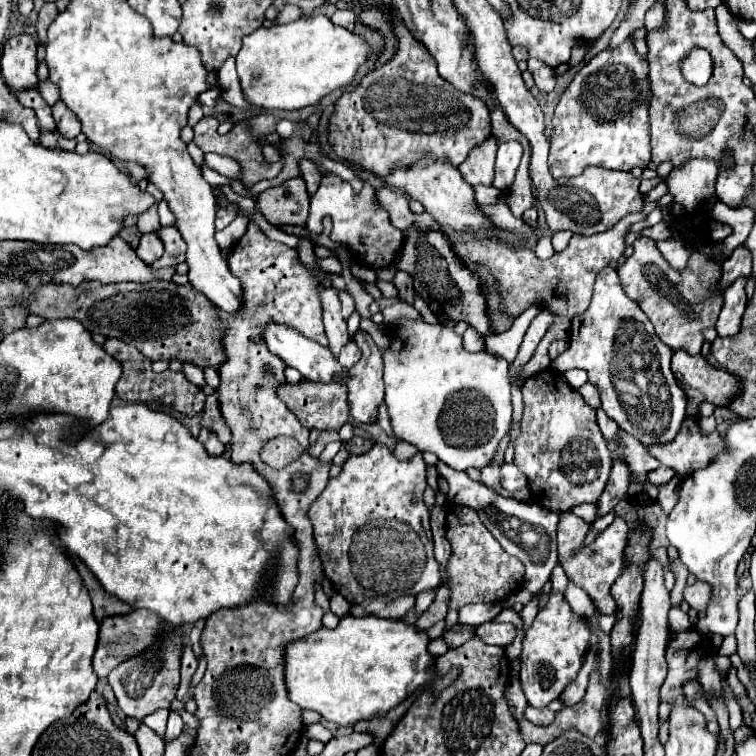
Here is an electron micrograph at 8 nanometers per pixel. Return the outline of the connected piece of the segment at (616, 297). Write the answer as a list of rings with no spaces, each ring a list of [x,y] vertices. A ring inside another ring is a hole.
[[[607,266],[599,272],[599,276],[595,280],[593,300],[591,300],[591,306],[587,308],[587,312],[581,314],[579,318],[571,320],[569,344],[571,346],[557,360],[553,360],[551,366],[559,372],[565,372],[571,368],[585,370],[589,374],[589,382],[595,384],[601,394],[603,410],[607,412],[607,416],[611,420],[615,420],[619,424],[621,430],[633,434],[645,446],[667,444],[677,436],[677,432],[685,420],[687,396],[683,394],[683,390],[679,388],[679,384],[675,382],[675,376],[671,372],[673,350],[657,338],[649,318],[639,310],[637,302],[633,302],[623,292],[617,272],[611,266]]]

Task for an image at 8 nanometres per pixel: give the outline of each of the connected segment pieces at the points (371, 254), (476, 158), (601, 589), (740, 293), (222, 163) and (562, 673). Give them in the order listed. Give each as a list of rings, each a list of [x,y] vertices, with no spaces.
[[[329,174],[321,180],[319,190],[313,194],[311,198],[311,210],[309,210],[309,220],[307,220],[307,230],[321,234],[323,232],[323,216],[331,216],[333,218],[333,230],[329,234],[331,240],[335,242],[343,242],[351,248],[351,258],[357,262],[363,262],[371,268],[387,268],[403,242],[401,232],[391,224],[391,220],[387,218],[387,212],[379,206],[377,198],[375,198],[375,190],[365,182],[363,190],[357,194],[345,180],[341,180],[335,174]]]
[[[489,136],[489,140],[473,146],[465,162],[459,164],[459,172],[463,180],[471,186],[475,184],[491,184],[491,178],[495,174],[493,164],[495,164],[495,152],[497,152],[497,140],[495,136]]]
[[[563,512],[559,514],[559,524],[557,524],[557,542],[559,542],[559,562],[567,574],[579,588],[583,588],[591,600],[597,604],[601,614],[613,614],[617,610],[615,600],[611,598],[611,586],[621,574],[623,568],[623,552],[627,546],[627,524],[623,518],[615,518],[613,524],[597,536],[597,540],[589,548],[581,548],[589,524],[581,518],[577,518],[573,512]]]
[[[739,278],[723,292],[723,308],[719,314],[719,320],[715,324],[715,330],[719,336],[735,336],[741,328],[741,316],[745,312],[747,296],[745,296],[745,286],[747,278]]]
[[[205,154],[205,164],[209,168],[217,170],[219,174],[227,176],[227,178],[241,182],[241,166],[233,158],[223,158],[223,156],[217,156],[217,154]]]
[[[551,592],[549,602],[539,610],[533,624],[529,626],[525,638],[523,638],[523,650],[521,650],[521,686],[527,702],[535,708],[545,708],[549,702],[557,700],[559,694],[565,690],[569,682],[575,680],[583,654],[587,650],[591,632],[585,618],[579,618],[571,606],[567,604],[565,596],[559,592]]]

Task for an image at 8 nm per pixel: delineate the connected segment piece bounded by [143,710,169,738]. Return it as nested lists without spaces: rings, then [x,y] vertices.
[[[157,710],[155,714],[149,714],[147,718],[143,718],[143,724],[145,724],[145,726],[149,726],[151,730],[155,730],[161,738],[165,738],[167,716],[169,716],[169,710]]]

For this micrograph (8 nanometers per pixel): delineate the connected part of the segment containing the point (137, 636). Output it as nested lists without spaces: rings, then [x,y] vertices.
[[[139,610],[125,616],[105,616],[99,624],[99,640],[93,654],[93,670],[97,676],[105,678],[119,662],[125,662],[127,658],[143,652],[147,646],[155,644],[159,640],[159,630],[165,628],[165,624],[159,620],[157,614],[151,614],[151,610]]]

